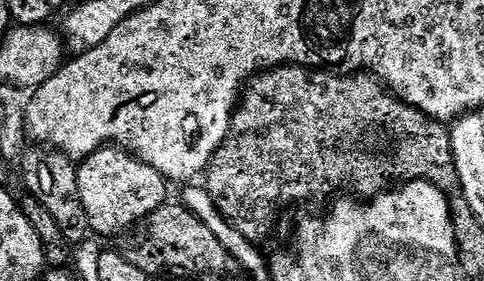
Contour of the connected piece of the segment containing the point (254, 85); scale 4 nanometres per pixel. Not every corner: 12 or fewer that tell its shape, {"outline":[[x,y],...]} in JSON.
{"outline":[[369,72],[246,82],[204,174],[253,243],[341,189],[458,189],[450,129]]}

